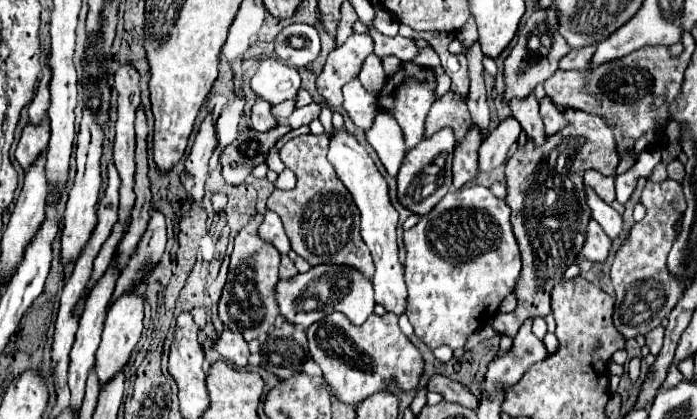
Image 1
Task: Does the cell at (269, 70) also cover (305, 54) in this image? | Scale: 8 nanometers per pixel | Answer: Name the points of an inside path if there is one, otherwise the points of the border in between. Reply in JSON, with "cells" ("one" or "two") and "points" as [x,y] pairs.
{"cells":"two","points":[[274,55],[277,56],[277,58],[280,58],[287,66],[295,67],[297,68],[297,70],[301,71]]}

